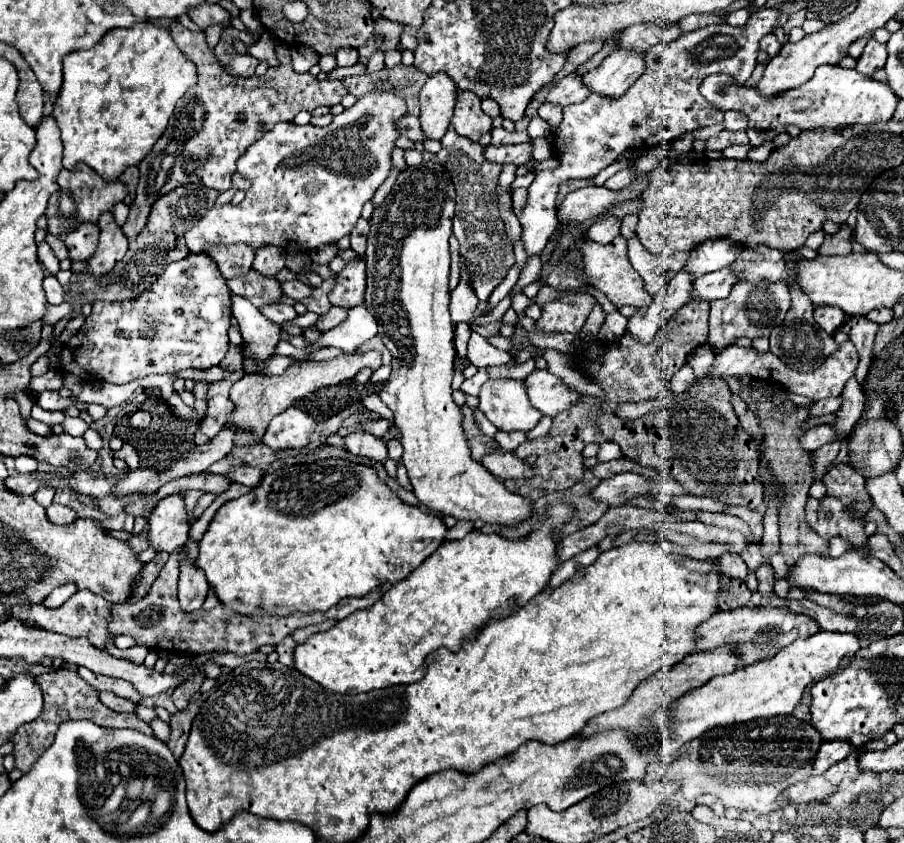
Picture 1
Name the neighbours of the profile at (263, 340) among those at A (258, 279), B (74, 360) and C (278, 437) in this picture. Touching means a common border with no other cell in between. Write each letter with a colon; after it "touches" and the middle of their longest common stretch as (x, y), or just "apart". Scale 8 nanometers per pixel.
A: touches (246, 298)
B: touches (229, 304)
C: apart

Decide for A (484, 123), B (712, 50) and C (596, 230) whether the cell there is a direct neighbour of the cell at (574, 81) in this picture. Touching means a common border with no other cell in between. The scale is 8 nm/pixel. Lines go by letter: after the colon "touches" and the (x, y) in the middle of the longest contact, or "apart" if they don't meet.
A: apart
B: touches (578, 102)
C: apart

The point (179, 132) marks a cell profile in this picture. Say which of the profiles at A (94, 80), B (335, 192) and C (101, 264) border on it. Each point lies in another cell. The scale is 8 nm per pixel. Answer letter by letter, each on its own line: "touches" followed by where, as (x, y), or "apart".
A: touches (178, 98)
B: touches (259, 139)
C: touches (125, 233)

